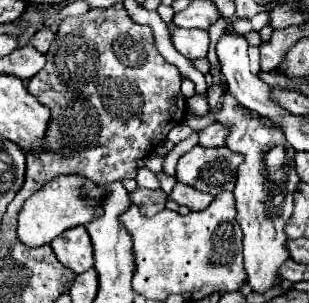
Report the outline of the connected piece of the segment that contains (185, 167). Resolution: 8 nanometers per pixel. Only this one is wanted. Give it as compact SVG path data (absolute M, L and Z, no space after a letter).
M196 144L192 150L180 156L176 166L176 178L196 190L220 194L234 190L236 168L244 162L242 154L222 148L204 148Z

